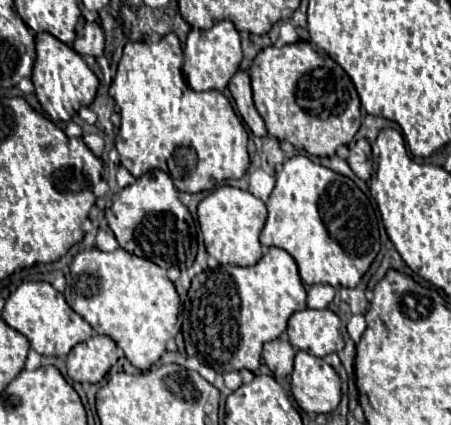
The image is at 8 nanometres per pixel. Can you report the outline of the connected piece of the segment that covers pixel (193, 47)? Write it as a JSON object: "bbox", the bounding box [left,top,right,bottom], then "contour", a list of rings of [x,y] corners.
{"bbox":[184,20,242,90],"contour":[[[230,20],[216,22],[208,30],[194,28],[188,34],[186,46],[184,46],[184,76],[192,90],[224,90],[230,82],[230,78],[238,72],[242,60],[242,48],[240,48],[240,34],[234,28]]]}

